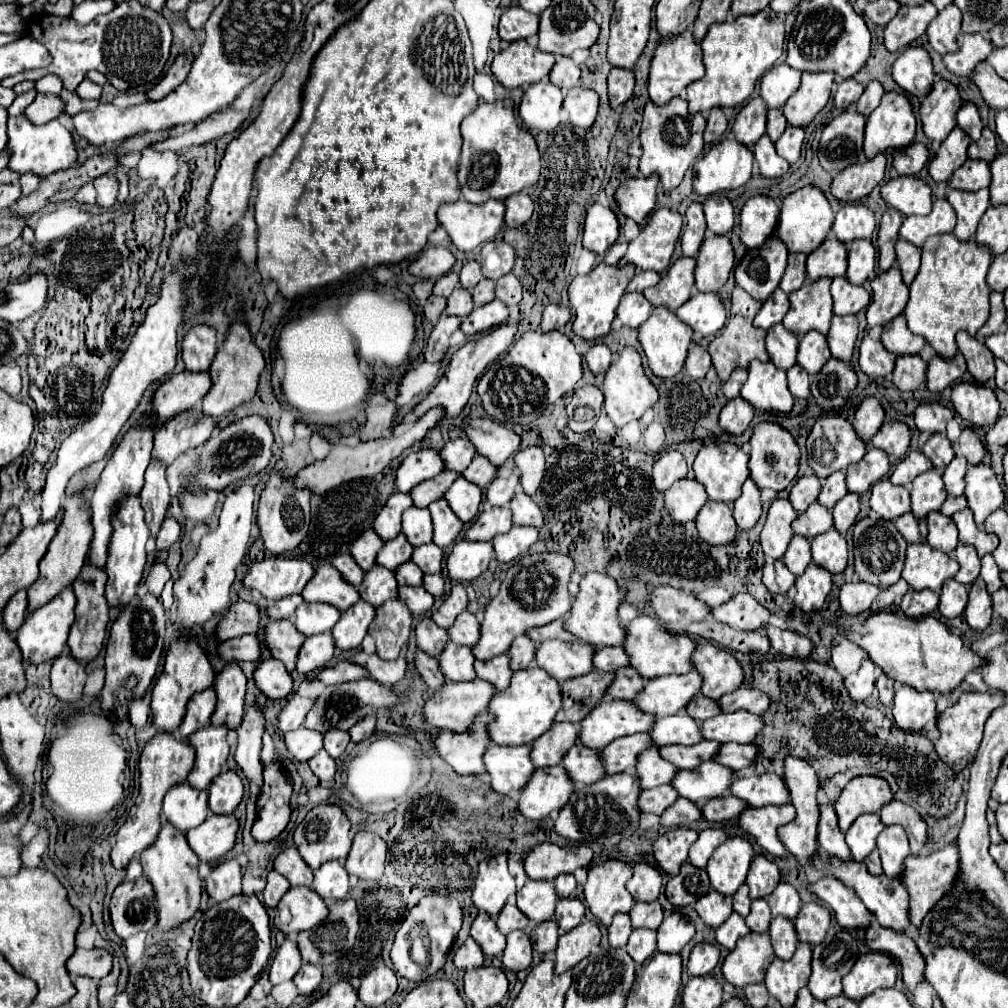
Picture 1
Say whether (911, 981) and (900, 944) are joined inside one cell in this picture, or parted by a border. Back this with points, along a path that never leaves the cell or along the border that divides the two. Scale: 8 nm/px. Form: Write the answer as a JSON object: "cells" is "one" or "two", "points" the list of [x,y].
{"cells":"one","points":[[910,963]]}

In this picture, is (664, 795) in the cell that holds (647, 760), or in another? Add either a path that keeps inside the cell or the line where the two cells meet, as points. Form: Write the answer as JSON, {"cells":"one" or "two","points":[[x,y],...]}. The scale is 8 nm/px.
{"cells":"two","points":[[643,790],[653,789],[659,787],[660,785],[670,784]]}

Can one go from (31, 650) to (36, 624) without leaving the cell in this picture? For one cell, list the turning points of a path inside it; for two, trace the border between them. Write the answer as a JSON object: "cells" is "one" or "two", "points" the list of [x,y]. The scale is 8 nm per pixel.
{"cells":"one","points":[[29,635]]}

